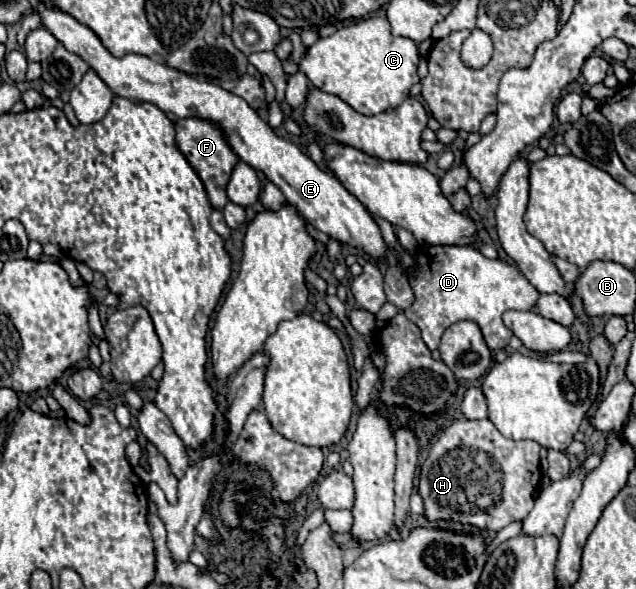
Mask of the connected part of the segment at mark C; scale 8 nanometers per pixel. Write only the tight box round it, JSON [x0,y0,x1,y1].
[299,16,419,116]

